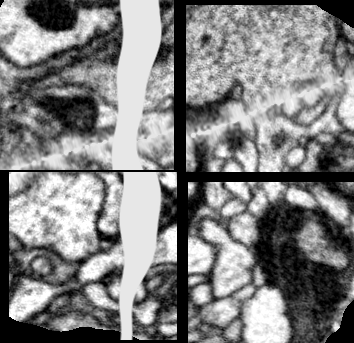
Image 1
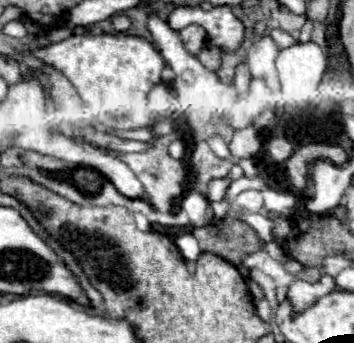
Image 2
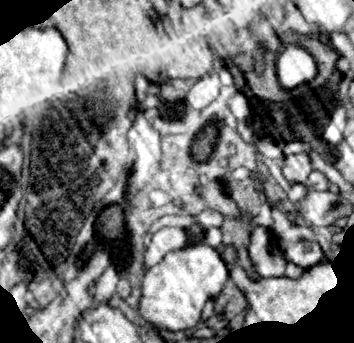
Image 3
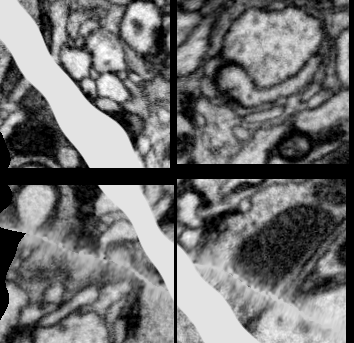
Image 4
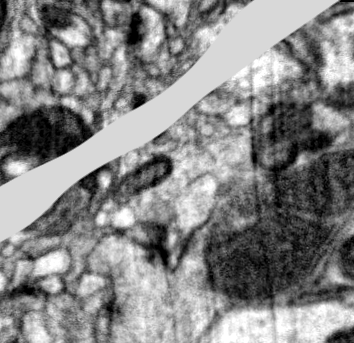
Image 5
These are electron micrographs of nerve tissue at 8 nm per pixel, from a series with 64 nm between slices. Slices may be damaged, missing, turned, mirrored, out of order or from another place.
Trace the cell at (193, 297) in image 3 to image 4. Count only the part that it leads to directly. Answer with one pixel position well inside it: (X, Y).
(269, 46)

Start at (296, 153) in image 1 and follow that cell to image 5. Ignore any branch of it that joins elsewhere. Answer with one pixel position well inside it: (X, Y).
(123, 219)

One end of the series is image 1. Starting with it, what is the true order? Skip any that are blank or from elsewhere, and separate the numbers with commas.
1, 2, 4, 3, 5

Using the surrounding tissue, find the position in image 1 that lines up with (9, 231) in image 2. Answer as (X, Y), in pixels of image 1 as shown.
(22, 39)

